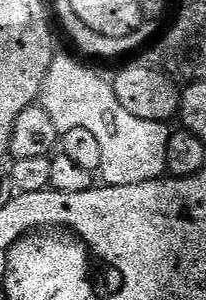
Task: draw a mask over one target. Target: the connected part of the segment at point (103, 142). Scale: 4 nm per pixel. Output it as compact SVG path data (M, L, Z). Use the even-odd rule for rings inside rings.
M70 60L62 68L62 85L47 83L40 97L41 107L52 118L59 133L84 126L100 145L100 180L106 186L136 186L167 175L166 155L171 129L161 120L136 118L120 106L113 83L90 68Z

